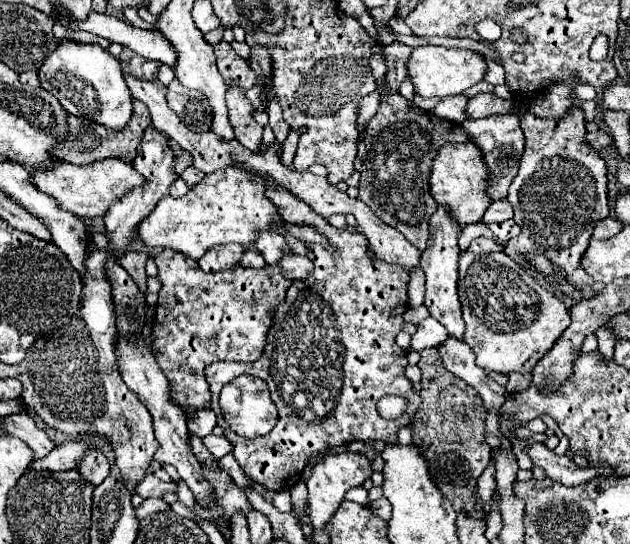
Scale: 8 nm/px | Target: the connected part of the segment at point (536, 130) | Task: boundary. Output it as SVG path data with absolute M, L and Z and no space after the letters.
M579 105L553 119L543 119L527 111L521 115L521 129L527 141L523 163L507 197L515 207L513 219L521 227L521 235L507 241L503 251L517 263L523 261L519 259L523 251L547 255L571 283L593 283L581 267L581 257L595 223L609 215L609 195L605 161L593 147L583 143L585 113Z

